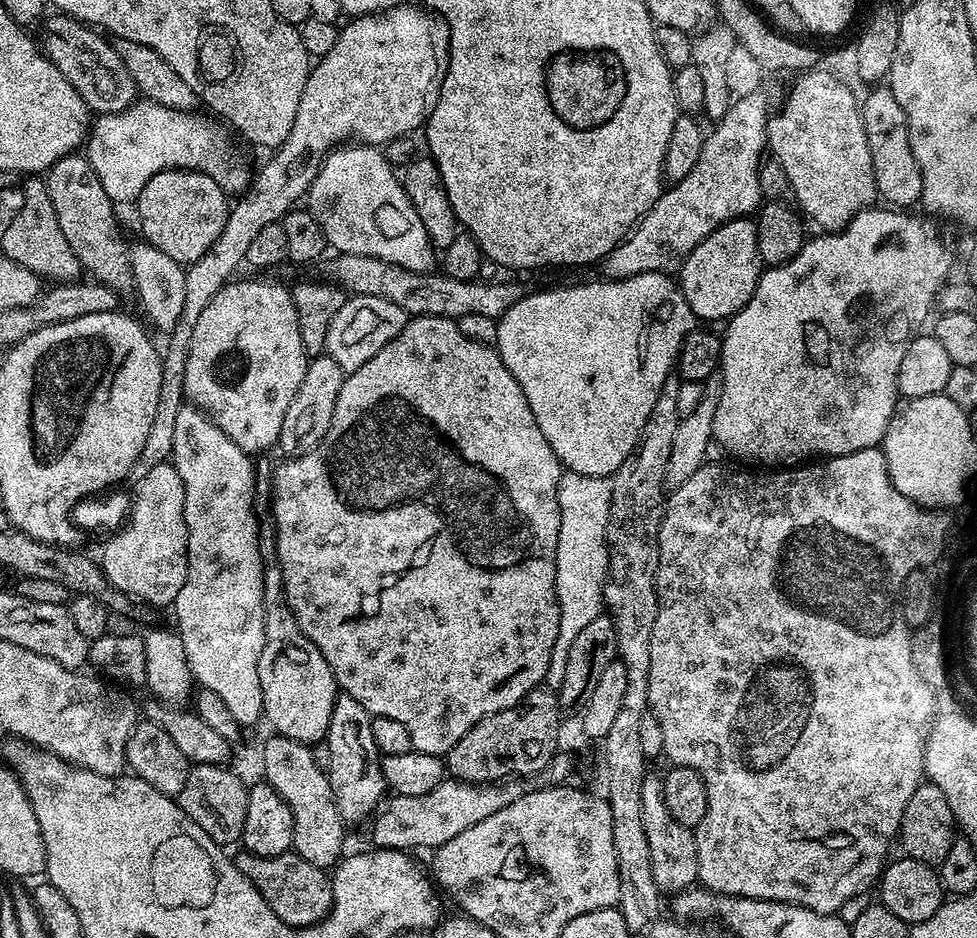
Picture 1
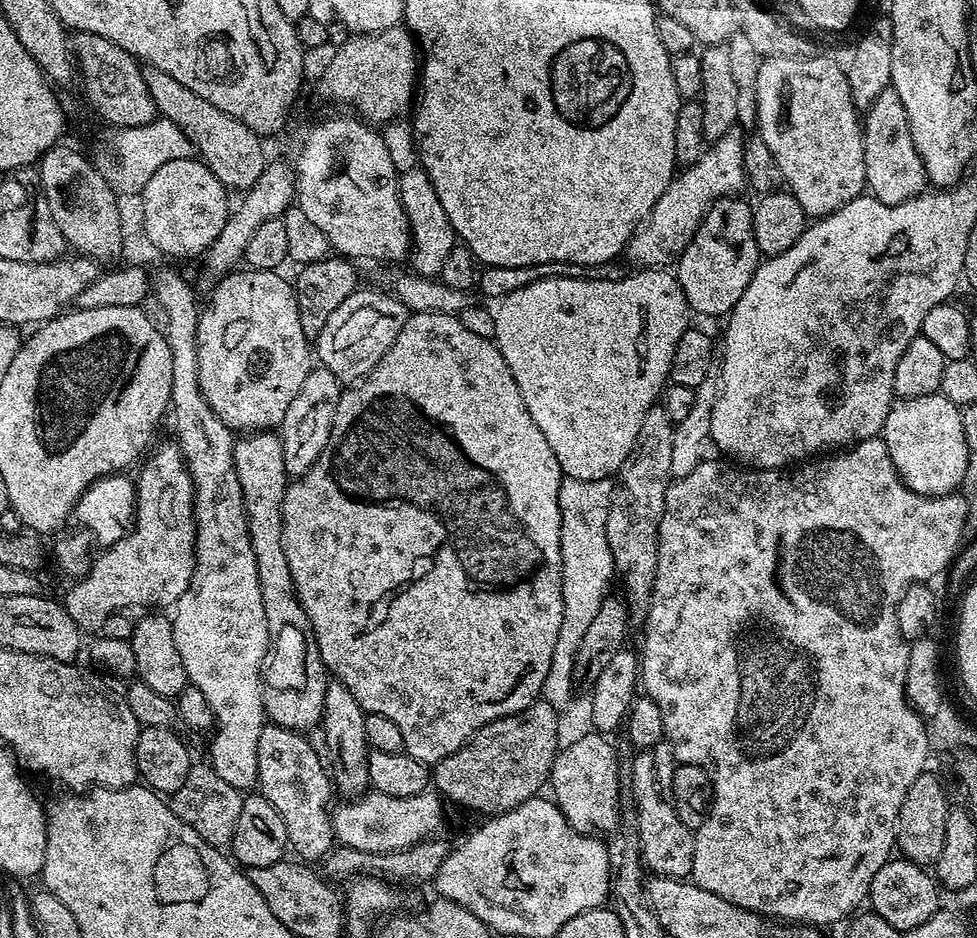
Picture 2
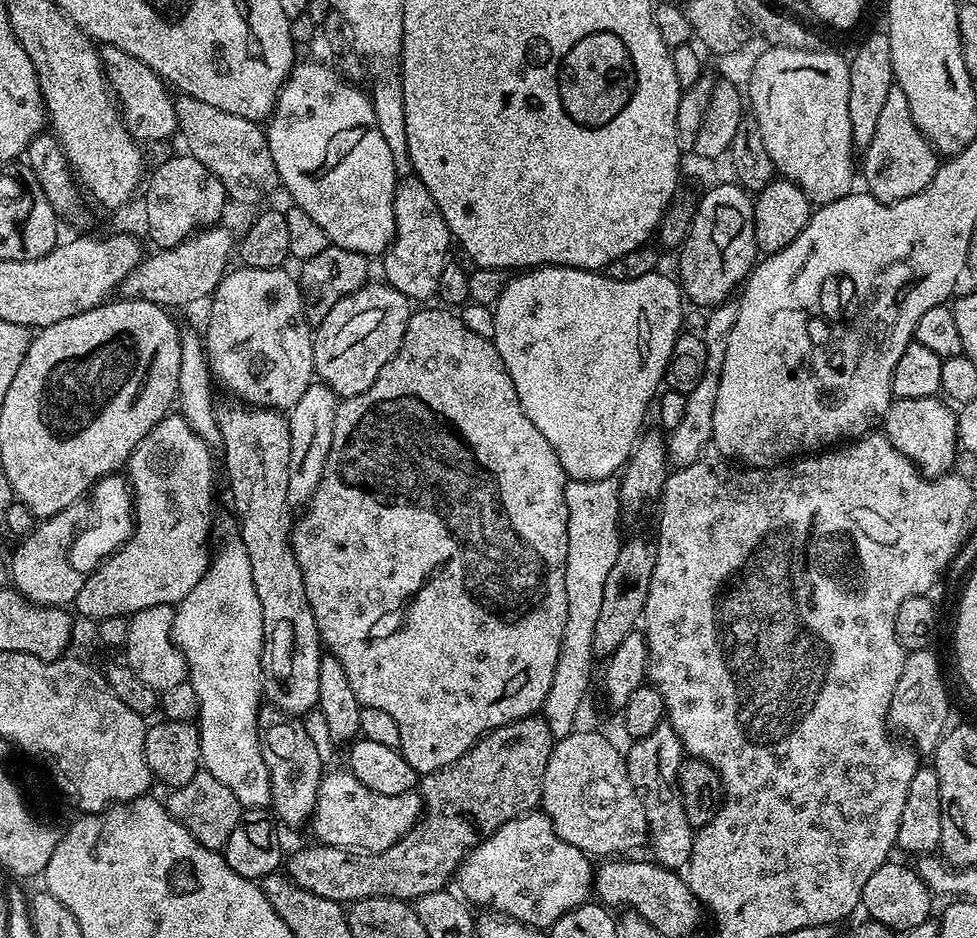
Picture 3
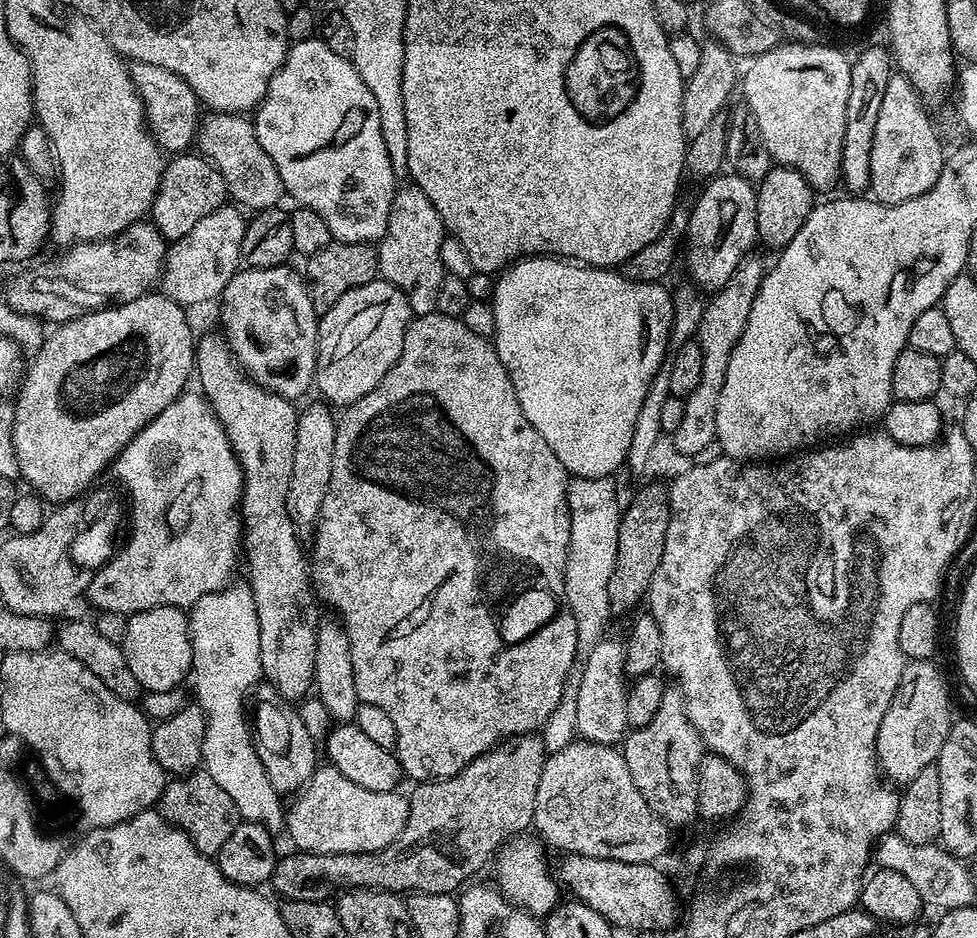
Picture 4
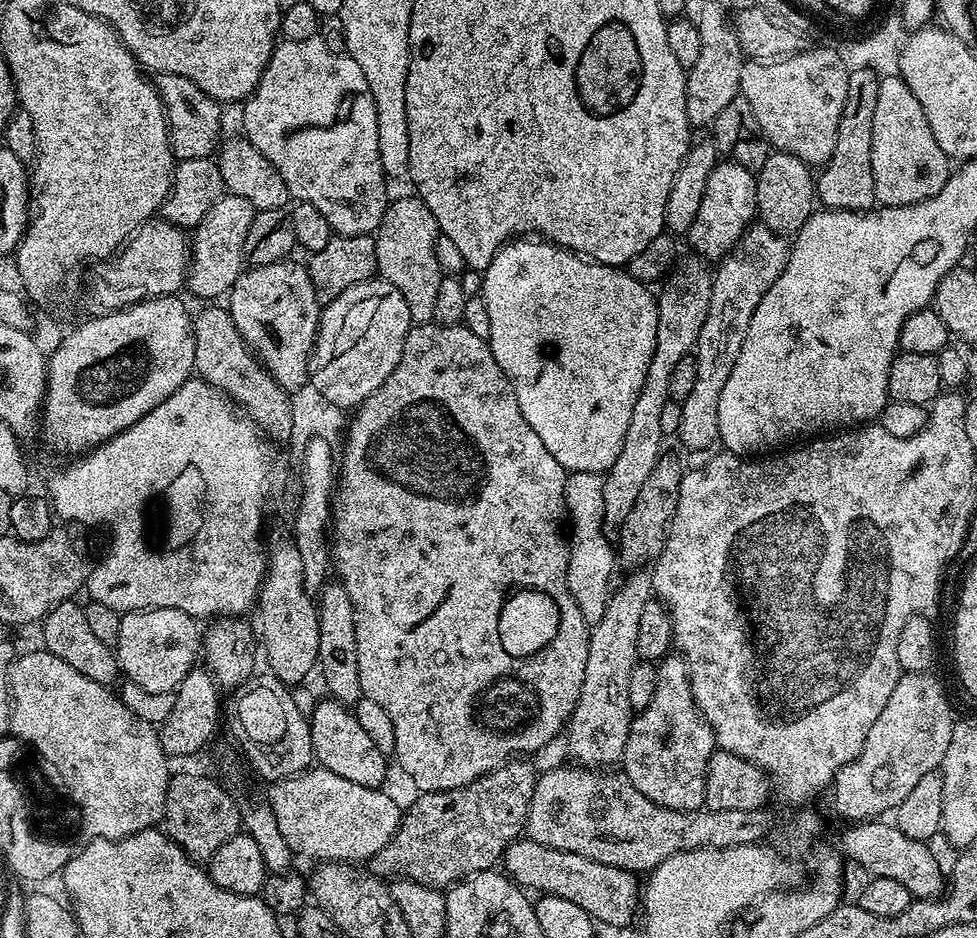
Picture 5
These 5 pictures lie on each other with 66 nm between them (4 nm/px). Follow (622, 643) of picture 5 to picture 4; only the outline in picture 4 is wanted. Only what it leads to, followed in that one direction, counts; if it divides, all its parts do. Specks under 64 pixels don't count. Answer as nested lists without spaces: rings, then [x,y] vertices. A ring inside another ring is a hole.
[[[605,638],[598,641],[594,650],[582,662],[579,671],[578,688],[578,722],[576,735],[581,740],[589,740],[591,744],[609,744],[616,746],[623,741],[629,731],[626,722],[626,694],[629,681],[624,674],[624,640]]]

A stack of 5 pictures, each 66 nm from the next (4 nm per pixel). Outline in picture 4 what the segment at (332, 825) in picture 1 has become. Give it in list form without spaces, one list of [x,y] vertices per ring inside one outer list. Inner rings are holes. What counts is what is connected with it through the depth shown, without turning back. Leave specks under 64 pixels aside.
[[[283,703],[280,704],[257,706],[256,717],[253,715],[250,720],[252,742],[256,747],[258,758],[262,758],[262,766],[266,770],[268,780],[274,786],[274,790],[281,794],[296,794],[316,773],[318,744],[315,739],[312,739],[305,726],[302,726],[302,719],[299,717],[297,709],[285,706]]]

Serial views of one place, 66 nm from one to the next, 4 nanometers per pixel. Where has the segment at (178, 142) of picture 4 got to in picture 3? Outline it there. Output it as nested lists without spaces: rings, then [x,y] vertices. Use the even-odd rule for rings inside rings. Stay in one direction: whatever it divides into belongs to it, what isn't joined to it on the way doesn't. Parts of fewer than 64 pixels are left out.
[[[112,44],[99,49],[104,64],[104,77],[112,89],[124,117],[124,126],[138,142],[144,140],[168,140],[178,132],[176,125],[176,100],[169,85],[146,62],[138,62],[126,50],[118,50]],[[169,92],[169,93],[168,93]],[[172,95],[172,96],[171,96]]]

